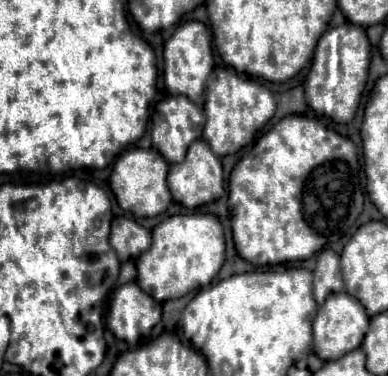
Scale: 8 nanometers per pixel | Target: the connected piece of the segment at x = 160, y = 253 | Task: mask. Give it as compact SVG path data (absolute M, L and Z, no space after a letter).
M213 214L169 216L159 222L151 234L151 248L137 258L137 284L157 302L181 298L191 290L207 286L223 266L223 228L219 218Z

